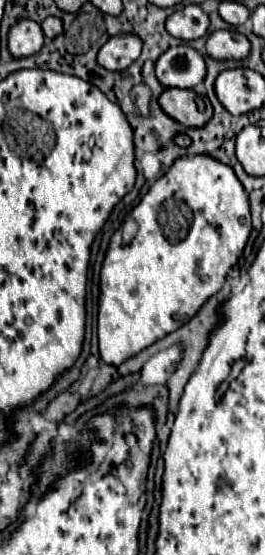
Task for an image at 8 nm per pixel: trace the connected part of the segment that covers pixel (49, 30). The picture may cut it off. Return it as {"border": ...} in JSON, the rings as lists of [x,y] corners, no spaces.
{"border":[[[46,17],[44,21],[42,21],[42,31],[44,31],[44,35],[46,37],[56,37],[56,35],[60,35],[60,31],[62,31],[62,21],[58,19],[58,17]]]}

